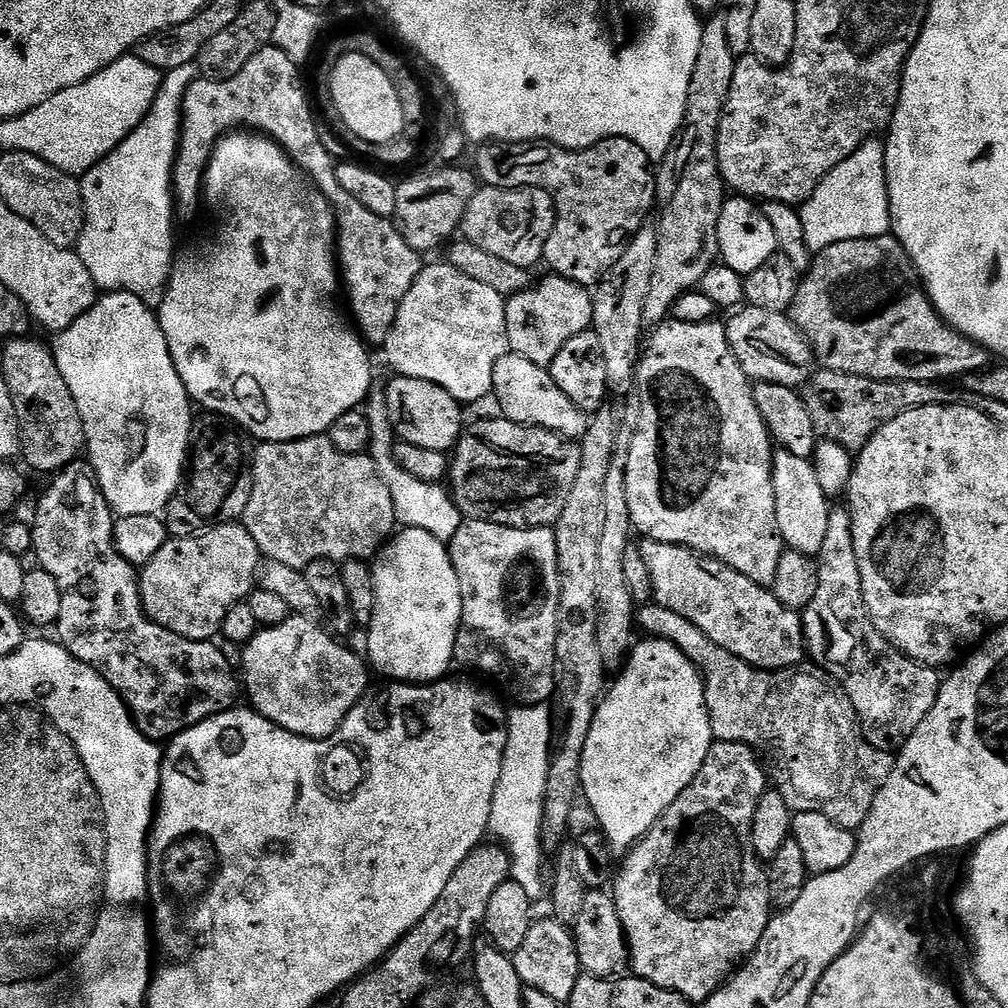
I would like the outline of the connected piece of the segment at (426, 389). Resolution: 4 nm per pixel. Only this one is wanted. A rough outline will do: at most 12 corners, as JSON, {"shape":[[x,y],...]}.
{"shape":[[396,376],[386,386],[403,443],[451,453],[466,423],[442,386]]}

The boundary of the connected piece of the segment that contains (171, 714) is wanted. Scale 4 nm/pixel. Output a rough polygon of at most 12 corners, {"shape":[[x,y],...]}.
{"shape":[[87,463],[51,477],[31,551],[59,643],[171,741],[237,703],[216,642],[149,619]]}

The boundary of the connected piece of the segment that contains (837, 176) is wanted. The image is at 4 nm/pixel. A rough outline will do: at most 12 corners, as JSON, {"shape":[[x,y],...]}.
{"shape":[[866,141],[799,209],[809,253],[889,235],[884,146]]}

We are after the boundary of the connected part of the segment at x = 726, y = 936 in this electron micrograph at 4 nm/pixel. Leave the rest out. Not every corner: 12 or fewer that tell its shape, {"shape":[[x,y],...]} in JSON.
{"shape":[[713,743],[610,888],[641,980],[709,1000],[774,915],[769,787]]}

